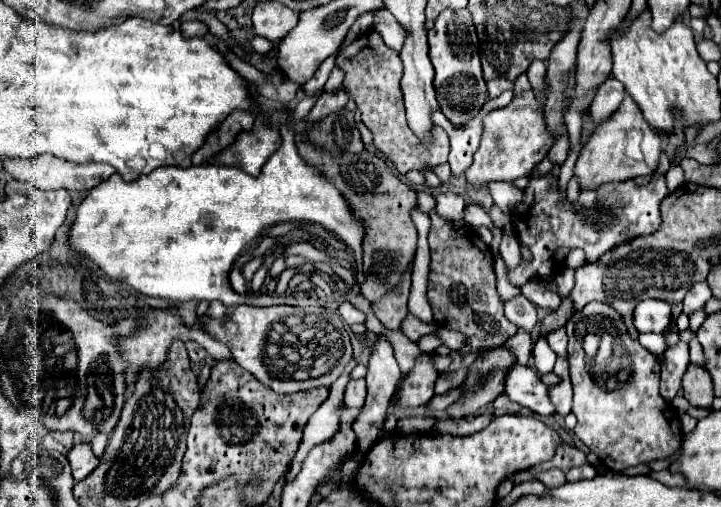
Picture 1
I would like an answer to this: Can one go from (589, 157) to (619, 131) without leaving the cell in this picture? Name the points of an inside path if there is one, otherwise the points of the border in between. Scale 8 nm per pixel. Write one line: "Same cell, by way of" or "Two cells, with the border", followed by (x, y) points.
Same cell, by way of (602, 145)

